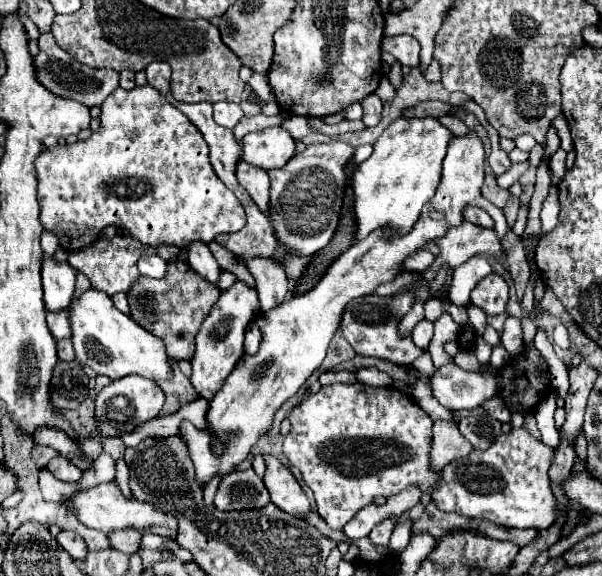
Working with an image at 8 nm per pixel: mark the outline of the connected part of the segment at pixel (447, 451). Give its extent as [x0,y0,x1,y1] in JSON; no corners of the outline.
[431,419,473,469]

